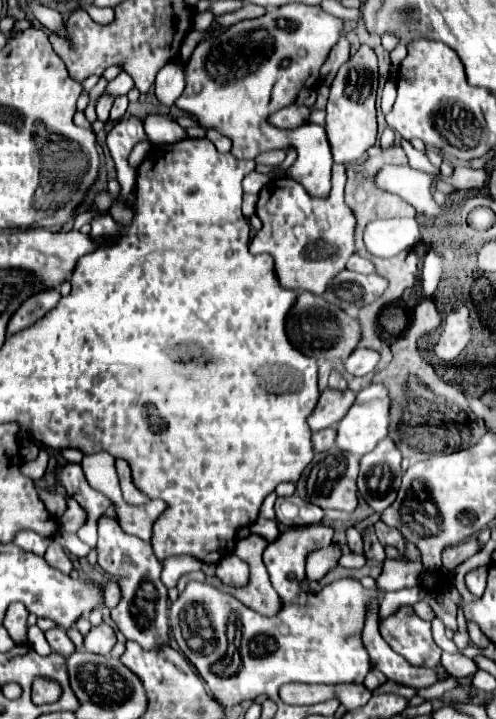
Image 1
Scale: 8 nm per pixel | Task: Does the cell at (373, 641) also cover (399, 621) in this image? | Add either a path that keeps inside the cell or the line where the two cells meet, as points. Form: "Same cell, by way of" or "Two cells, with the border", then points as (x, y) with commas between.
Two cells, with the border (381, 619), (379, 621), (380, 634), (394, 652), (403, 656), (409, 665), (437, 669)

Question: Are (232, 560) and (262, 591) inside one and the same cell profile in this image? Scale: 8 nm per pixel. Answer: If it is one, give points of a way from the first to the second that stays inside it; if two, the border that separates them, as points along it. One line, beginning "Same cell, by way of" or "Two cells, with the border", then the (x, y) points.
Two cells, with the border (217, 564), (216, 574), (220, 581), (226, 585), (236, 587), (243, 586), (248, 582), (248, 563)

